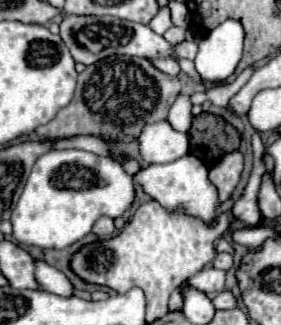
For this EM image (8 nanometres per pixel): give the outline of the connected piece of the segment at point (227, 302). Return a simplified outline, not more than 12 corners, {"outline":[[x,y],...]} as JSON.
{"outline":[[229,291],[213,297],[215,309],[233,309],[235,297]]}

